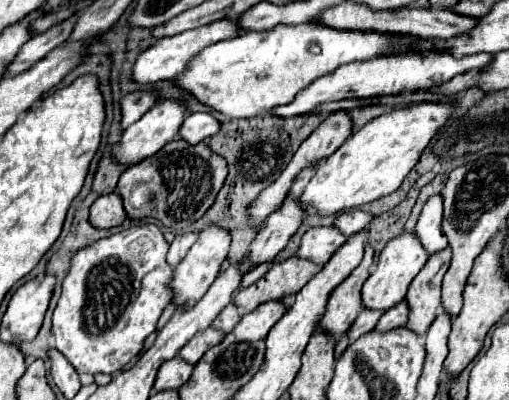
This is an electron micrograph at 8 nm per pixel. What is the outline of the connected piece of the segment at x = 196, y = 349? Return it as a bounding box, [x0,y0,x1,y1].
[180,327,226,365]

